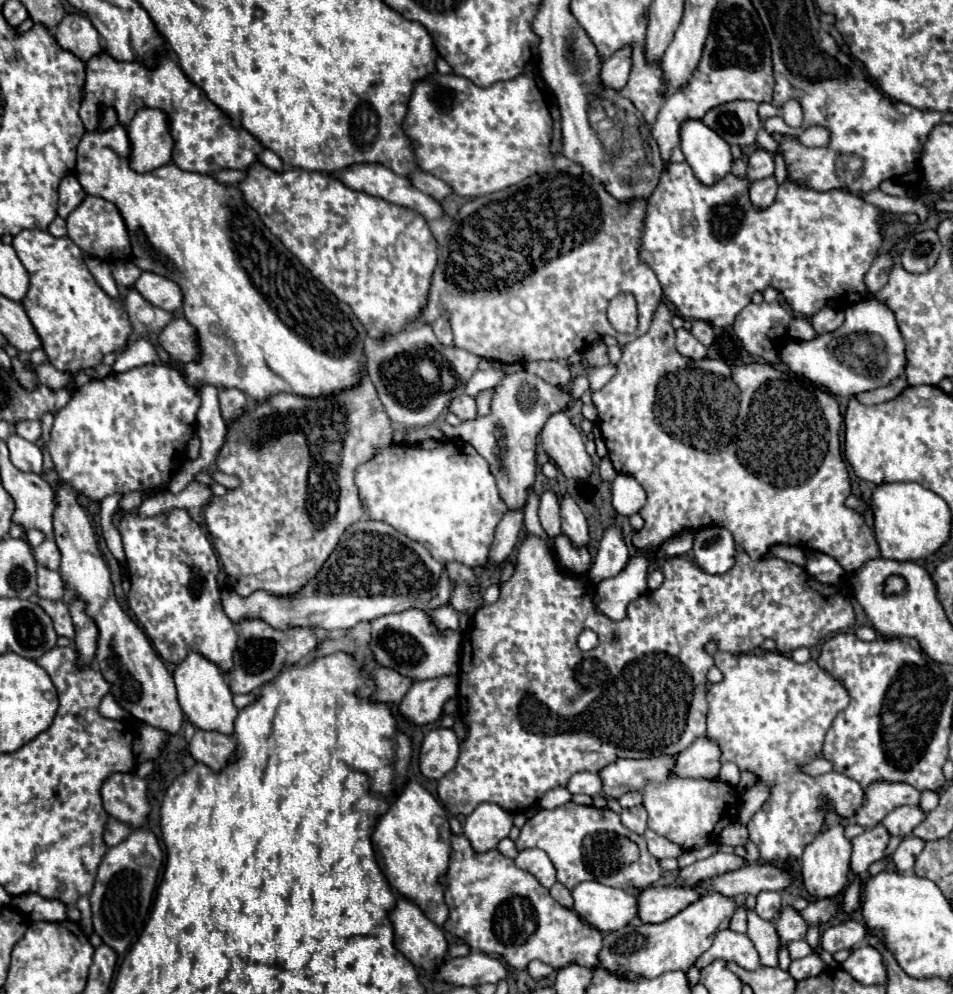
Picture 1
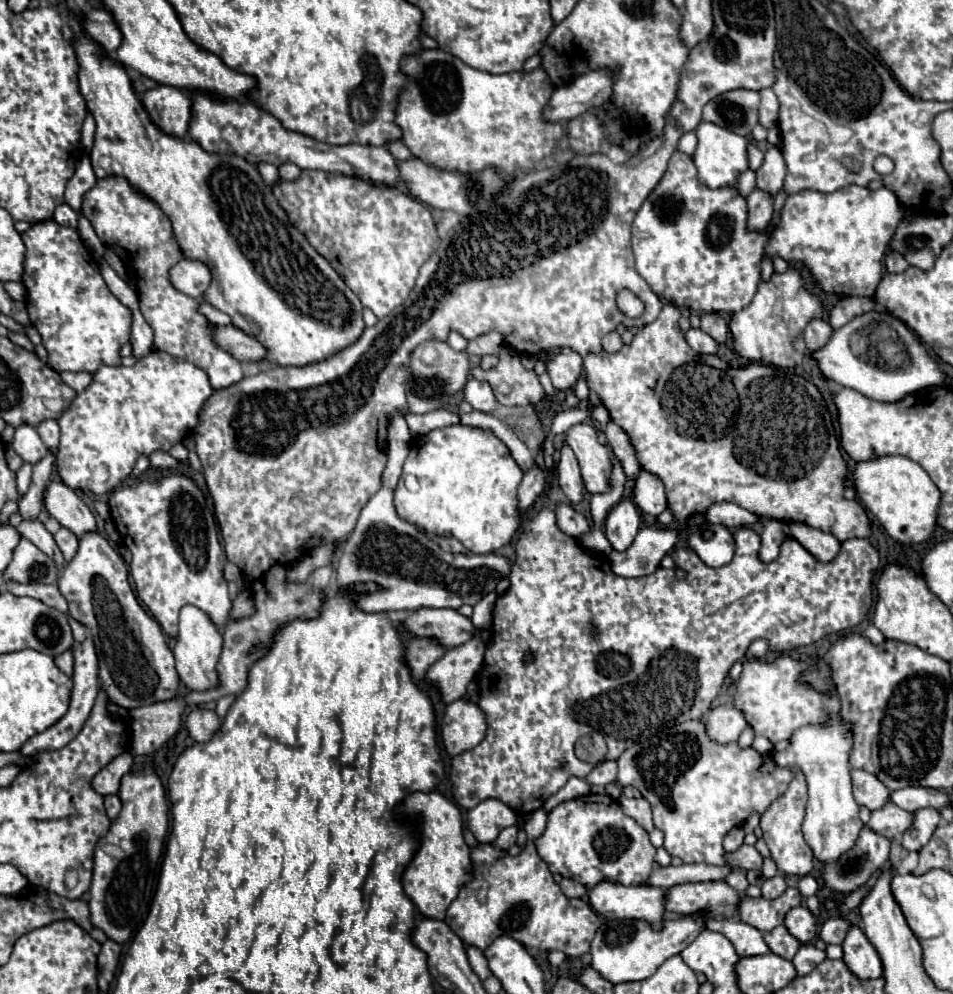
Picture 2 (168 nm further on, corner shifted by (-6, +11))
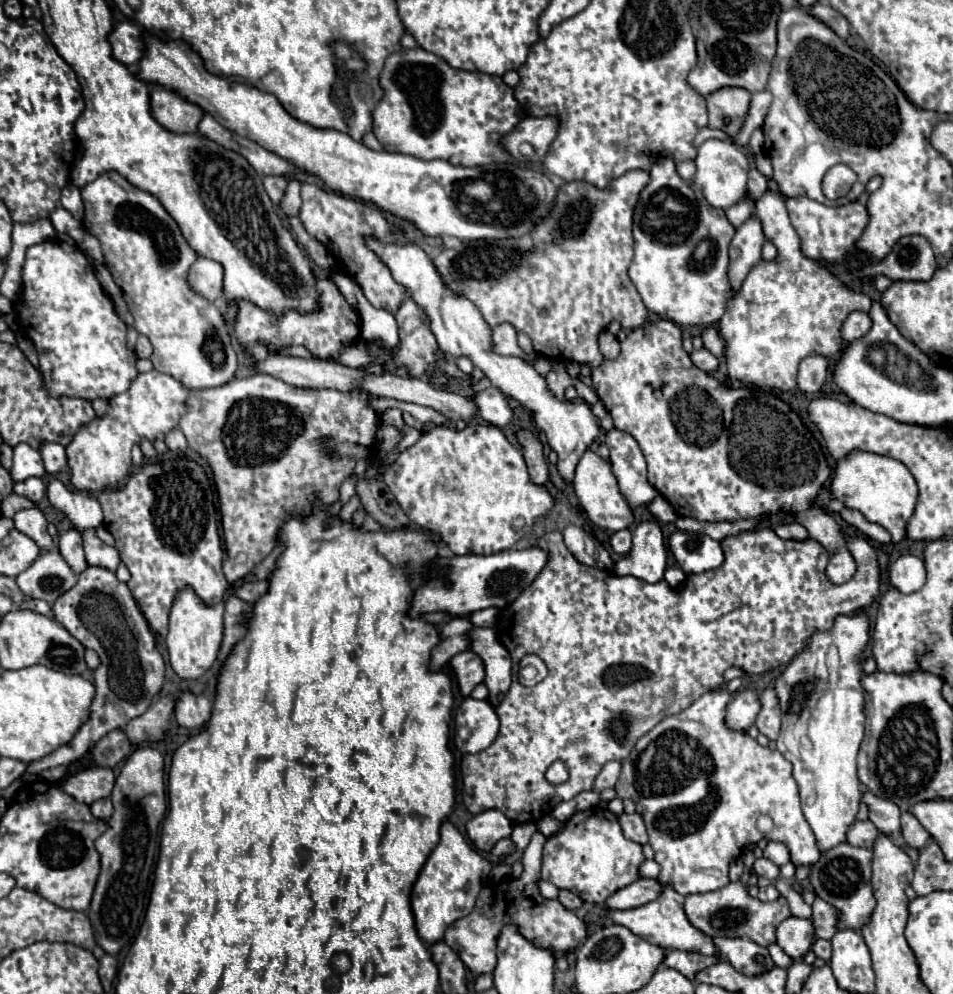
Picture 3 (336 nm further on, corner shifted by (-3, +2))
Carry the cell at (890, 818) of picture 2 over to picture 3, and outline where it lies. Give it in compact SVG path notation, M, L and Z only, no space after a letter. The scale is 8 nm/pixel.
M855 822L847 830L847 842L851 846L861 846L861 848L871 848L873 840L877 838L877 828L873 822Z

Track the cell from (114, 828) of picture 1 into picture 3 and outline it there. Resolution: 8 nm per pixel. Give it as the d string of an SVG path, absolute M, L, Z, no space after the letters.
M101 798L101 800L95 800L91 804L91 814L99 820L109 820L111 818L111 812L113 812L113 806L111 806L111 800L109 798Z

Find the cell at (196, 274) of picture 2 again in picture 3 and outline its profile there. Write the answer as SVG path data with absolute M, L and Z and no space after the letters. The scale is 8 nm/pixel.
M199 258L189 272L189 282L195 292L215 302L223 294L223 266L211 258Z

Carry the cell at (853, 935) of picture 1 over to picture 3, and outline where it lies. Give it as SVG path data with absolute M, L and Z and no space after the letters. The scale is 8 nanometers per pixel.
M815 940L813 952L815 952L817 958L821 958L821 960L827 962L831 958L831 942L827 942L827 940Z

